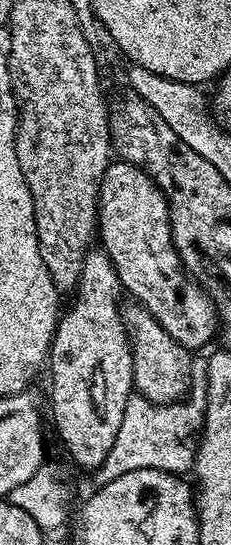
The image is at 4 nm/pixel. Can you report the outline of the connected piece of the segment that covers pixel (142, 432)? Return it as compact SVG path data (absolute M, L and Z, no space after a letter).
M198 367L193 370L192 384L188 395L180 401L170 401L167 405L158 405L141 395L131 395L124 407L124 419L120 423L120 431L116 435L116 443L112 443L112 451L108 451L108 459L93 470L92 477L98 485L112 483L112 479L120 479L120 475L128 475L128 471L155 469L165 473L186 475L194 468L194 457L198 453L198 438L202 436L202 424L206 418L206 371Z

